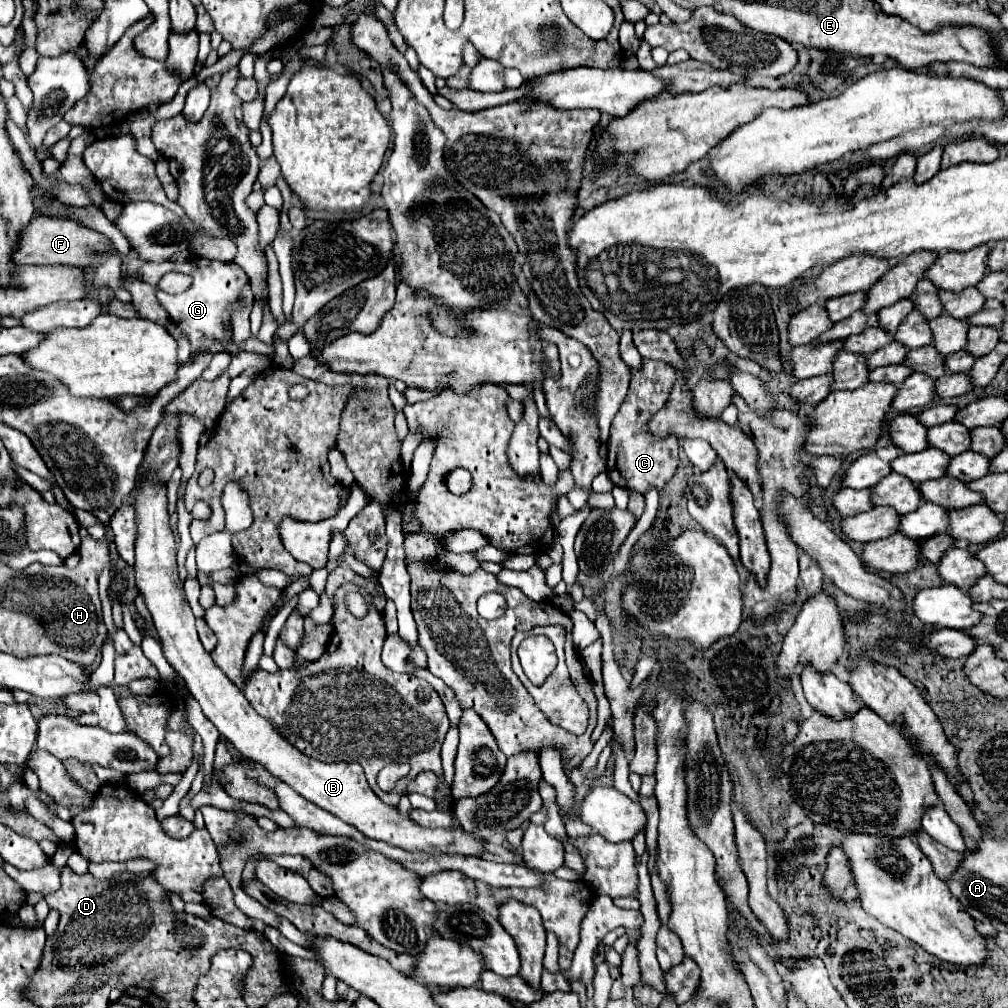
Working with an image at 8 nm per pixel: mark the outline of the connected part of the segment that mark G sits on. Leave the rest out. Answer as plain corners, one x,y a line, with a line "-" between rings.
189,259
185,263
175,263
175,261
169,261
169,263
161,263
161,265
149,265
145,263
141,269
139,269
139,279
143,283
149,283
153,287
157,287
159,279
169,273
169,271
179,271
179,273
185,273
193,279
191,287
185,291
185,293
179,293
179,295
169,295
161,289
157,289
157,301
159,305
169,313
171,321
181,325
183,327
183,333
189,337
189,343
191,343
191,351
193,353
199,353
201,349
207,351
209,345
213,343
213,339
225,339
223,335
223,325
221,325
221,313
223,309
233,303
233,309
235,309
235,303
239,299
239,291
241,287
247,283
247,275
245,271
235,265
235,263
223,263
223,261
209,261
209,259

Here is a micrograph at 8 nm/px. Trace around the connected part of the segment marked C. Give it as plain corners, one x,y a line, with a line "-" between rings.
643,359
643,369
641,371
633,369
629,393
621,403
619,413
613,419
611,437
609,437
607,475
615,485
645,493
649,487
663,489
663,485
673,477
679,465
679,441
675,437
653,439
653,435
647,433
647,421
653,413
657,413
665,405
675,379
677,371
663,361

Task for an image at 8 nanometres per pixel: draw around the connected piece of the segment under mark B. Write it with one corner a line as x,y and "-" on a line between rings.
139,473
137,481
135,481
135,489
131,491
131,495
135,497
133,509
135,509
135,525
137,525
137,537
135,537
135,581
137,581
137,589
141,593
141,597
145,599
147,609
151,611
153,617
153,625
161,637
161,645
163,645
163,653
167,657
167,661
175,667
175,671
179,673
179,677
185,681
189,693
199,701
205,717
219,729
219,733
229,739
247,759
261,763
271,775
275,775
277,779
281,779
283,783
291,785
291,789
295,789
297,793
301,793
301,797
305,797
307,801
319,805
321,809
337,815
339,819
343,819
345,823
353,825
355,829
359,829
361,833
365,833
365,837
369,839
377,839
377,841
385,841
389,845
401,847
405,851
421,851
421,853
429,853
429,855
463,855
463,857
481,857
481,853
485,851
485,839
477,837
475,833
465,831
461,825
457,827
439,827
439,829
425,829
421,825
417,825
415,821
411,821
407,815
403,815
397,807
385,805
367,785
365,773
361,769
361,765
357,763
323,763
317,761
313,757
307,757
305,753
301,753
299,749
295,749
289,741
283,741
283,737
273,729
273,725
269,721
265,721
261,715
255,713
255,709
249,705
249,701
245,699
245,695
225,677
225,673
221,673
221,669
217,669
217,665
213,663
211,655
203,649
199,637
197,637
197,629
195,629
195,615
189,607
189,601
185,597
185,589
183,589
183,581
179,579
179,569
177,569
177,557
175,557
175,537
169,525
169,513
167,513
167,487
165,483
161,483
155,473

